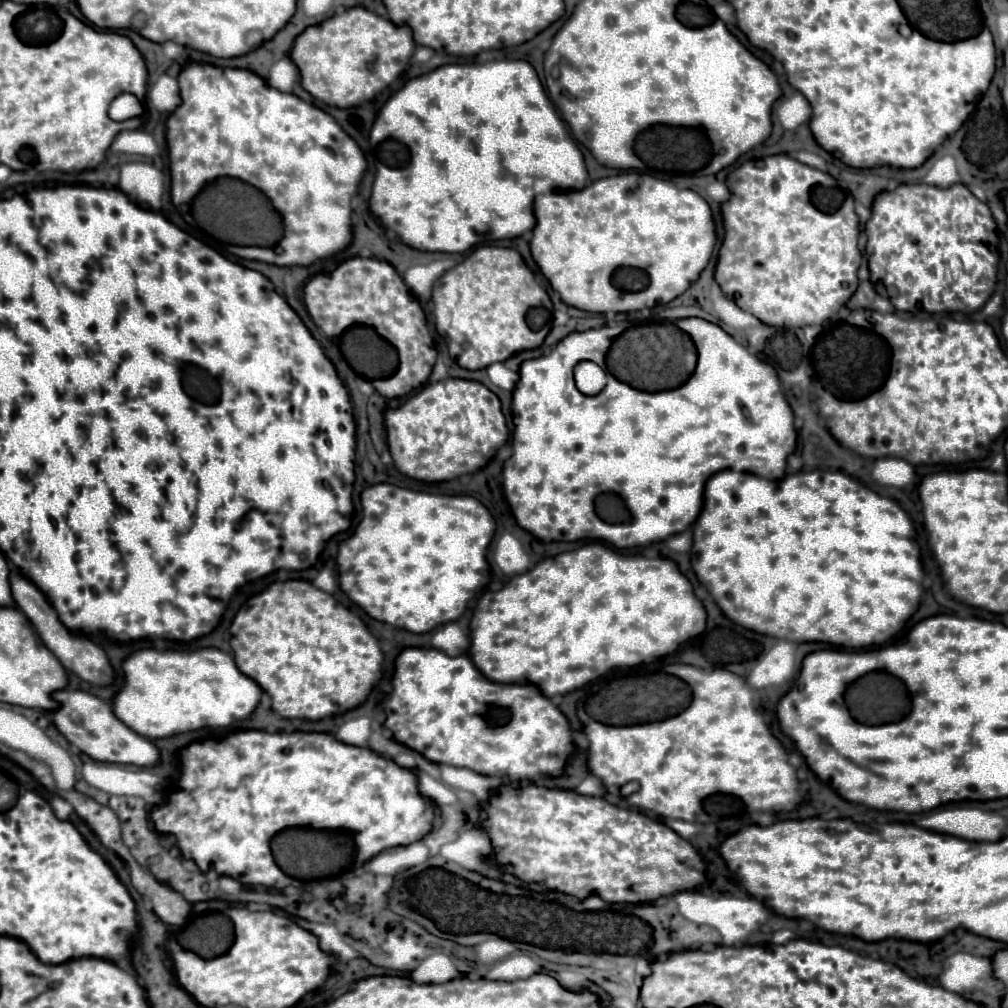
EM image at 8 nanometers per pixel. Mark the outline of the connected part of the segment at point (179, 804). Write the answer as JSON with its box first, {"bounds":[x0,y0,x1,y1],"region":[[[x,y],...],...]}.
{"bounds":[150,730,432,889],"region":[[[240,730],[240,732],[232,732],[222,740],[214,740],[214,738],[206,738],[202,742],[192,742],[186,748],[182,748],[178,752],[178,760],[180,760],[180,776],[176,778],[176,790],[174,792],[166,792],[166,802],[152,806],[150,808],[150,820],[154,822],[154,828],[158,830],[158,834],[174,834],[176,836],[176,846],[182,854],[182,858],[186,860],[194,860],[196,866],[202,872],[216,870],[216,874],[226,874],[232,878],[242,878],[242,884],[246,886],[276,886],[277,889],[284,889],[287,886],[300,888],[303,883],[299,880],[286,878],[286,874],[282,874],[282,870],[278,870],[272,854],[270,854],[270,838],[282,830],[289,827],[307,827],[326,828],[326,830],[350,830],[354,834],[354,868],[360,867],[364,862],[368,862],[372,856],[392,848],[392,846],[400,846],[400,844],[412,844],[416,840],[420,840],[424,834],[428,834],[430,824],[432,824],[432,806],[420,796],[418,786],[416,786],[416,776],[406,770],[400,768],[398,764],[394,764],[392,760],[382,758],[380,754],[372,752],[370,748],[360,748],[360,746],[350,746],[350,744],[342,744],[338,742],[332,734],[320,734],[320,732],[292,732],[292,734],[284,734],[284,732],[264,732],[264,730]]]}

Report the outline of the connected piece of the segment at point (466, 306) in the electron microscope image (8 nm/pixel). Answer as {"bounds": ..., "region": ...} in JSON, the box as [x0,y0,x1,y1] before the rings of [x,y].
{"bounds":[432,245,552,370],"region":[[[481,245],[473,249],[460,264],[456,264],[448,272],[444,272],[434,282],[432,302],[434,302],[436,330],[446,340],[450,358],[466,370],[480,370],[494,362],[504,362],[516,352],[536,348],[542,344],[542,336],[534,330],[542,328],[542,330],[546,330],[546,334],[550,330],[552,312],[546,310],[546,308],[550,308],[550,298],[538,286],[538,282],[534,280],[534,274],[524,264],[522,256],[513,248]]]}

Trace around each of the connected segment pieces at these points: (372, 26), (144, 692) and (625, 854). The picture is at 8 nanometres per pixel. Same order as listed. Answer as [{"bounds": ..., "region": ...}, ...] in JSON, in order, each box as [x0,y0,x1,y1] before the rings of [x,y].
[{"bounds":[290,8,416,108],"region":[[[348,8],[332,18],[308,26],[296,40],[290,58],[300,70],[302,88],[316,100],[336,106],[352,108],[372,100],[390,82],[394,82],[408,66],[416,44],[408,26],[396,26],[390,20],[368,12],[366,8]]]},{"bounds":[112,648,262,740],"region":[[[142,648],[122,660],[122,670],[124,670],[124,684],[112,698],[112,710],[116,718],[122,720],[128,728],[150,740],[198,730],[204,726],[226,728],[232,722],[248,718],[262,694],[262,688],[236,668],[234,658],[218,648],[198,648],[190,652],[180,650],[160,652],[154,648]]]},{"bounds":[474,784,706,904],"region":[[[502,784],[488,798],[474,826],[488,834],[492,842],[492,862],[500,870],[520,878],[526,884],[542,882],[546,888],[570,894],[574,898],[596,894],[602,900],[614,904],[640,904],[656,900],[660,896],[670,896],[680,890],[698,888],[704,882],[706,864],[692,844],[682,840],[666,824],[650,820],[644,814],[618,808],[604,798],[582,796],[576,792],[572,794],[570,790],[542,788],[536,784]]]}]

